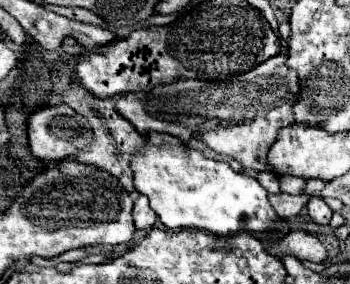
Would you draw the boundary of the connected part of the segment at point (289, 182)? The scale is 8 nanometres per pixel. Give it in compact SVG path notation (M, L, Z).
M280 176L280 190L286 194L298 194L304 190L306 180L300 176Z

